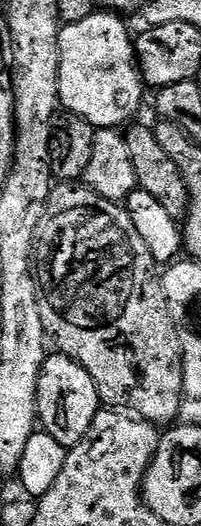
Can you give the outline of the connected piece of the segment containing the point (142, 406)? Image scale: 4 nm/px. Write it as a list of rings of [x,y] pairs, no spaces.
[[[64,181],[53,186],[52,196],[48,198],[48,204],[46,205],[46,214],[42,217],[42,221],[38,221],[38,229],[34,237],[32,273],[36,276],[38,314],[42,316],[44,332],[46,332],[59,354],[69,355],[75,363],[82,365],[82,369],[86,369],[86,373],[90,373],[90,377],[98,389],[101,404],[108,409],[127,409],[129,412],[135,413],[139,418],[147,419],[150,423],[157,425],[171,424],[179,416],[180,406],[184,400],[182,334],[180,335],[179,329],[176,328],[177,316],[172,308],[168,306],[168,298],[164,292],[161,276],[158,274],[156,258],[152,256],[150,249],[146,249],[146,241],[142,241],[142,237],[138,237],[138,233],[134,229],[134,221],[130,221],[130,213],[127,209],[121,206],[120,203],[111,203],[106,197],[91,191],[87,185],[81,185],[76,181]]]

